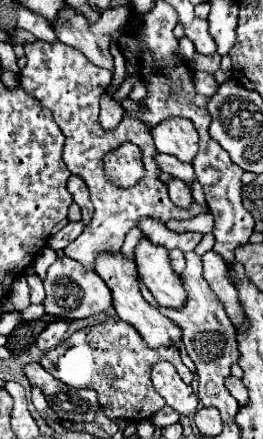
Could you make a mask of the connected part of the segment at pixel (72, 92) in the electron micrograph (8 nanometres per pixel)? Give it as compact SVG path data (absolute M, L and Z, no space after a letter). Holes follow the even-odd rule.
M36 40L32 44L24 44L24 52L26 52L28 62L24 70L20 72L20 88L32 94L32 98L36 98L42 106L50 108L56 124L66 136L62 160L72 174L80 176L86 182L90 190L90 200L94 206L94 216L90 224L64 250L68 258L80 262L86 270L94 270L96 254L100 254L102 250L118 252L122 248L126 232L134 228L140 218L152 216L152 218L158 218L160 222L168 222L170 219L190 220L198 214L208 212L208 208L200 204L192 204L192 208L178 208L176 204L172 204L172 200L168 198L166 184L160 182L160 169L152 158L158 151L152 144L150 130L144 124L140 124L140 120L124 118L114 132L106 132L100 128L96 100L100 100L100 96L112 82L110 70L94 66L80 50L60 44L60 42ZM124 142L132 142L142 150L142 160L146 166L146 176L142 176L140 184L132 188L120 188L116 184L108 184L108 178L104 176L104 166L102 166L102 158Z

